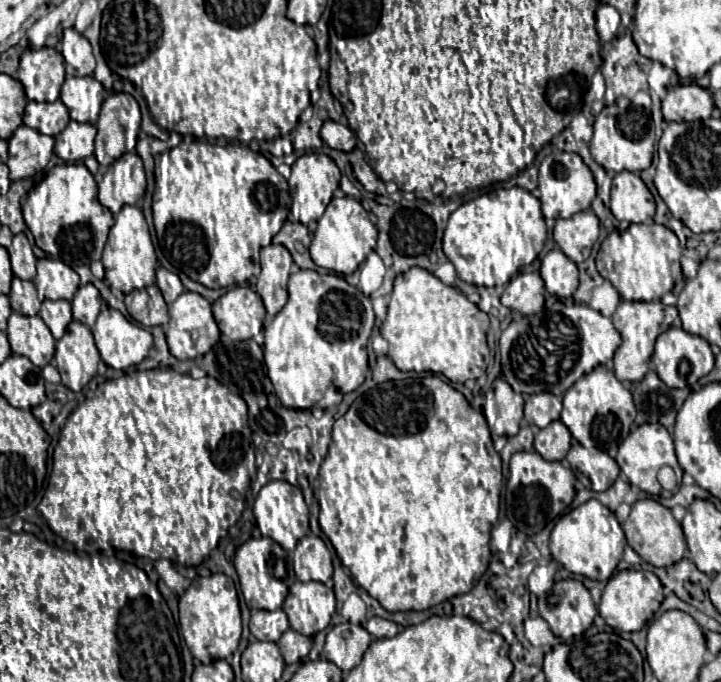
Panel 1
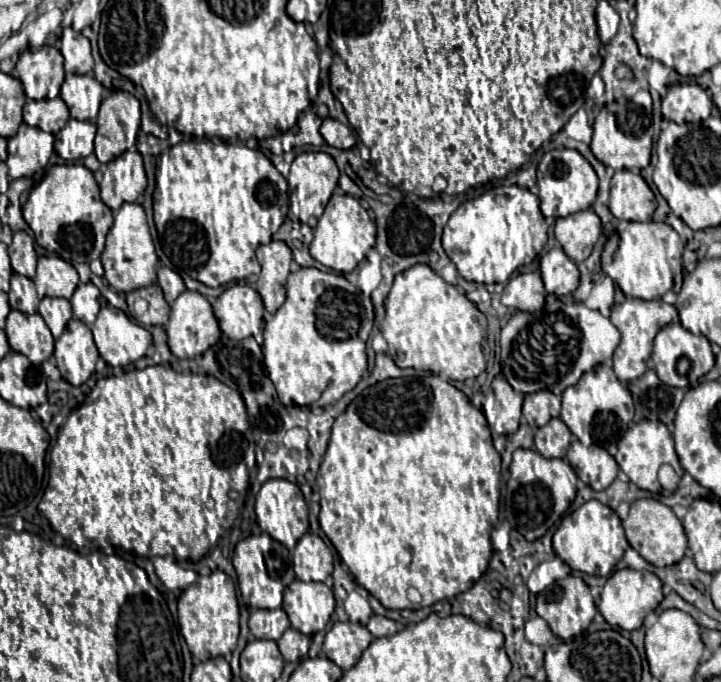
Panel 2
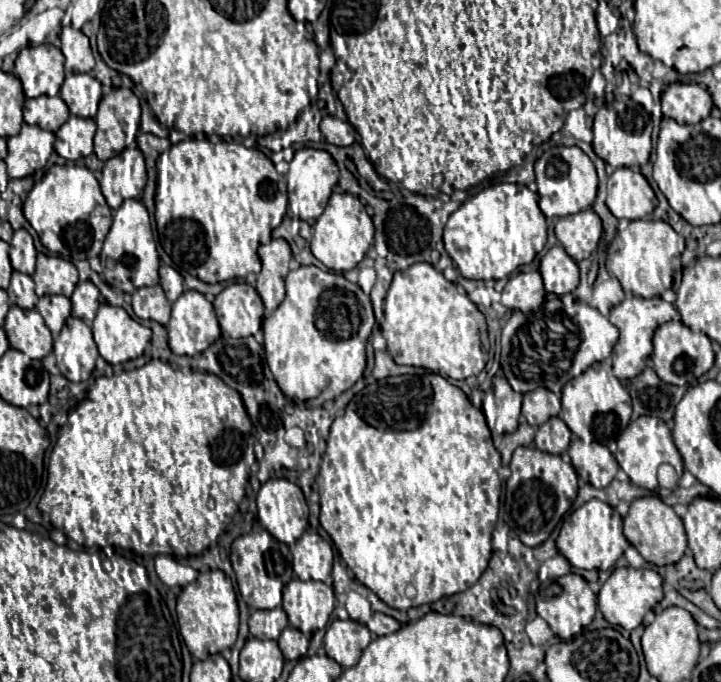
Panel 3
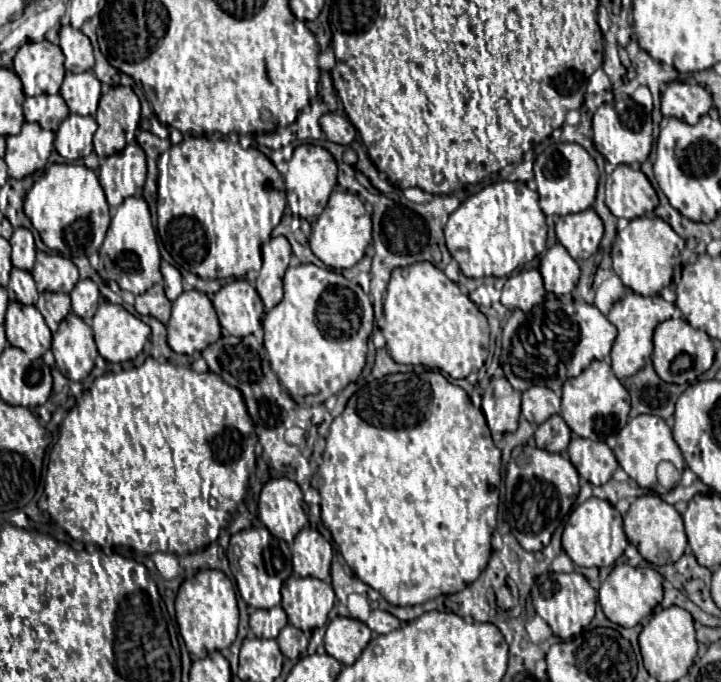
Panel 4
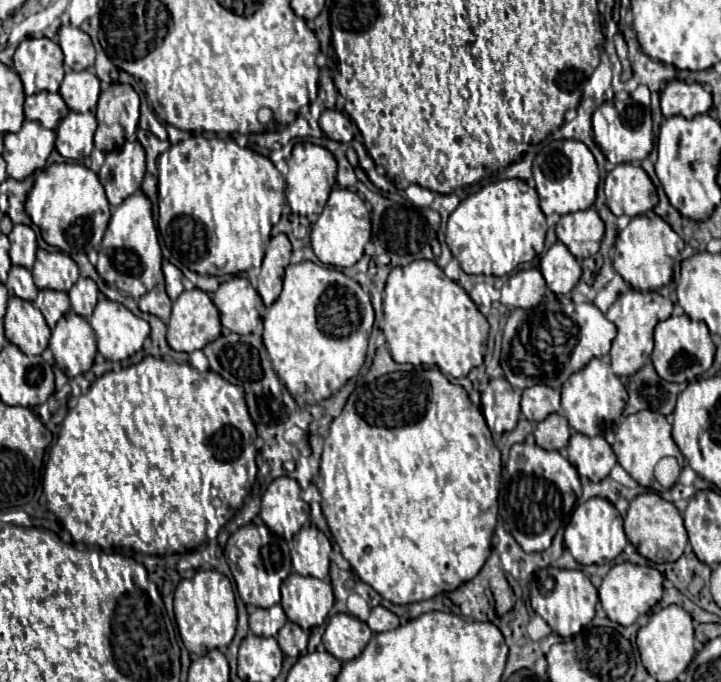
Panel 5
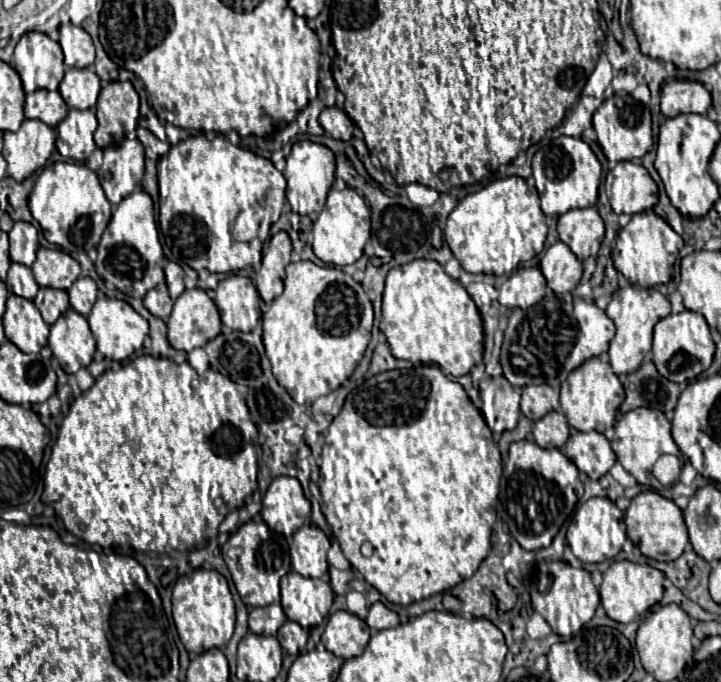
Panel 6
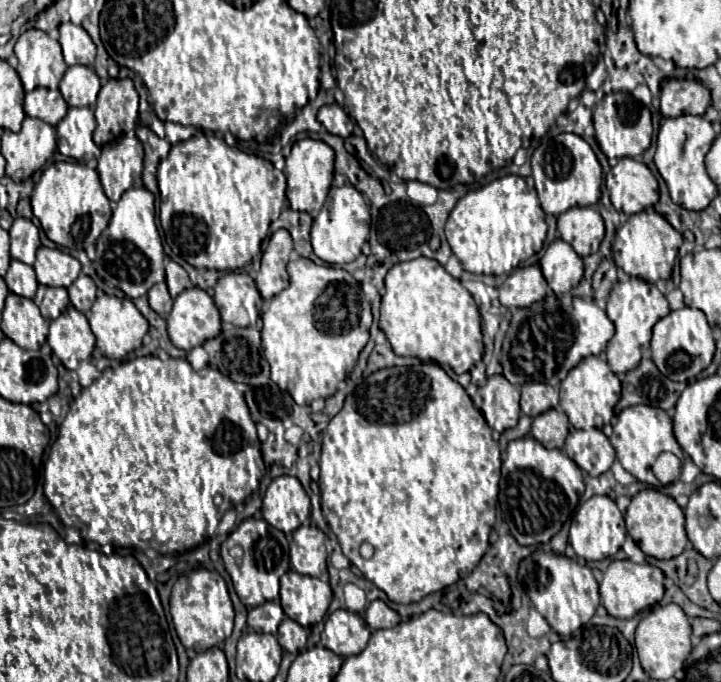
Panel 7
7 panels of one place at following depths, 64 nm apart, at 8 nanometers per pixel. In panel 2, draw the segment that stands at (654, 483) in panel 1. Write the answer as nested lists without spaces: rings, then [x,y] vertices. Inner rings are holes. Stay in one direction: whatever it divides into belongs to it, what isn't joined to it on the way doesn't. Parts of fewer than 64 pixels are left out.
[[[640,420],[638,424],[634,424],[632,428],[628,428],[628,432],[622,436],[622,440],[618,442],[618,452],[616,452],[616,462],[620,466],[620,470],[630,478],[630,482],[634,482],[638,488],[642,490],[648,490],[652,494],[658,494],[662,490],[656,474],[658,474],[658,468],[662,464],[670,464],[678,476],[684,474],[680,462],[678,462],[678,456],[674,452],[674,440],[672,440],[672,434],[668,432],[668,428],[664,424],[660,424],[658,420],[652,422],[652,420]]]

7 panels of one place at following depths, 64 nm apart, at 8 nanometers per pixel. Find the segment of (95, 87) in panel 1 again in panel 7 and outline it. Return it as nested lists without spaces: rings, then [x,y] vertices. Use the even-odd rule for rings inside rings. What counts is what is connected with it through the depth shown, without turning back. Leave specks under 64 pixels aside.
[[[70,66],[60,82],[60,92],[68,106],[94,108],[100,90],[100,78],[90,66]]]

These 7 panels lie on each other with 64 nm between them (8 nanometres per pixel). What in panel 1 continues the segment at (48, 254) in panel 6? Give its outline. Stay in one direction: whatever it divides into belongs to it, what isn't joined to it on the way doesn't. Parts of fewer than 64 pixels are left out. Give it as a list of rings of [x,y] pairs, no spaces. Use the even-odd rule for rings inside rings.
[[[38,260],[38,276],[34,280],[40,300],[72,300],[80,286],[78,274],[60,260]]]

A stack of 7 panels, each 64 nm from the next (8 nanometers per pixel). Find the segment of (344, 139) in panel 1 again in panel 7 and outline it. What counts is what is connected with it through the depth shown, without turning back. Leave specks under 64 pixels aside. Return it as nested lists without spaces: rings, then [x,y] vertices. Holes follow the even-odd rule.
[[[330,104],[330,106],[322,106],[318,112],[318,122],[334,136],[340,138],[348,138],[354,130],[354,122],[352,118],[338,106],[338,104]]]

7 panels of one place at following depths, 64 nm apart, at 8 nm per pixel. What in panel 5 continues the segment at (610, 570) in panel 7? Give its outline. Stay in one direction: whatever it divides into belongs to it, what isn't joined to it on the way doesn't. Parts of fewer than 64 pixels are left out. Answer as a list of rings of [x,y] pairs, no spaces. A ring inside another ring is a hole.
[[[630,562],[612,566],[610,572],[604,576],[602,586],[598,588],[600,602],[602,602],[606,616],[612,622],[618,622],[622,626],[634,624],[642,614],[648,614],[660,602],[662,582],[664,582],[664,576],[652,566],[638,566],[638,564],[630,564]]]

